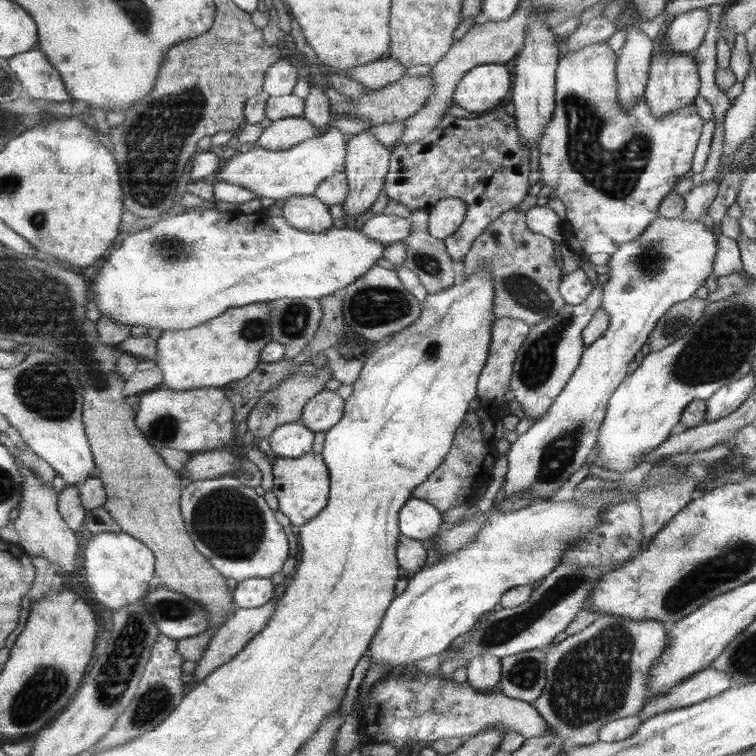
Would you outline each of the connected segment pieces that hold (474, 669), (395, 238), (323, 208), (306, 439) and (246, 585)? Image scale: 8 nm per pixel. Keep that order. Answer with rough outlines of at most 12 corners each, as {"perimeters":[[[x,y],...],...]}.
{"perimeters":[[[476,655],[469,681],[480,691],[501,688],[503,658]],[[381,214],[360,229],[390,246],[412,236],[410,218]],[[315,195],[288,198],[290,224],[322,234],[339,224]],[[299,423],[270,438],[273,457],[301,458],[314,450],[316,432]],[[270,578],[238,584],[238,607],[260,608],[280,590]]]}

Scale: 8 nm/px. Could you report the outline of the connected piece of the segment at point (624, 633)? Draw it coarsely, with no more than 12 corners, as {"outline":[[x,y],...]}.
{"outline":[[600,613],[543,648],[568,745],[642,710],[668,626]]}

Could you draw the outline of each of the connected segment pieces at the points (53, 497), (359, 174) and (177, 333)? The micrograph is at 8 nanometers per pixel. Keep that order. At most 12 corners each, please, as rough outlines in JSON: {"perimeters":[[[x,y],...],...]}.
{"perimeters":[[[22,462],[24,500],[15,528],[32,557],[78,572],[81,533],[60,494]],[[374,130],[348,141],[351,226],[381,198],[393,149]],[[272,304],[163,331],[165,387],[248,378],[274,341]]]}

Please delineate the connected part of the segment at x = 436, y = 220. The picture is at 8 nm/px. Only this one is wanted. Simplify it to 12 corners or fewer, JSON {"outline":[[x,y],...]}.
{"outline":[[443,199],[431,209],[430,230],[446,240],[466,222],[468,206]]}

